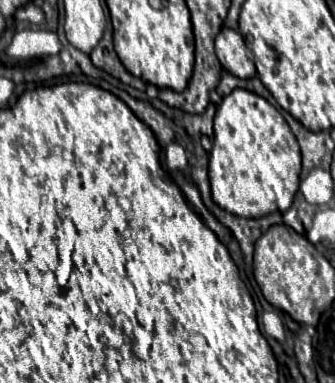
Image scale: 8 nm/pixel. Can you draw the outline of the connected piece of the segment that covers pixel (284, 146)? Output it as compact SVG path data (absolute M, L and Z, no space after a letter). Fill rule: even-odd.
M235 88L217 106L213 120L212 148L209 153L209 181L213 200L227 212L243 218L261 218L275 210L285 212L299 188L301 152L293 132L281 112L255 92Z

